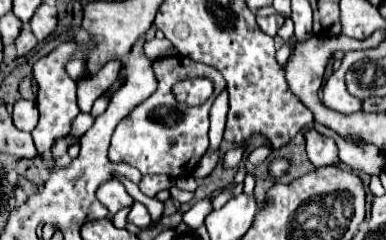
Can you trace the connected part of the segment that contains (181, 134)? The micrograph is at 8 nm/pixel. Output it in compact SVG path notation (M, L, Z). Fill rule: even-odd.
M169 57L161 61L153 61L153 69L159 81L155 97L149 97L145 105L139 105L121 125L117 125L111 147L109 147L109 159L111 161L125 161L133 167L137 167L143 175L147 173L163 173L171 179L177 179L181 175L191 175L197 161L203 157L203 153L209 147L207 131L209 131L209 109L211 109L211 97L197 107L183 105L173 95L173 85L179 79L191 79L191 77L207 77L213 81L213 85L225 85L221 73L209 65L195 63L187 57ZM169 137L175 137L175 145L169 143Z

